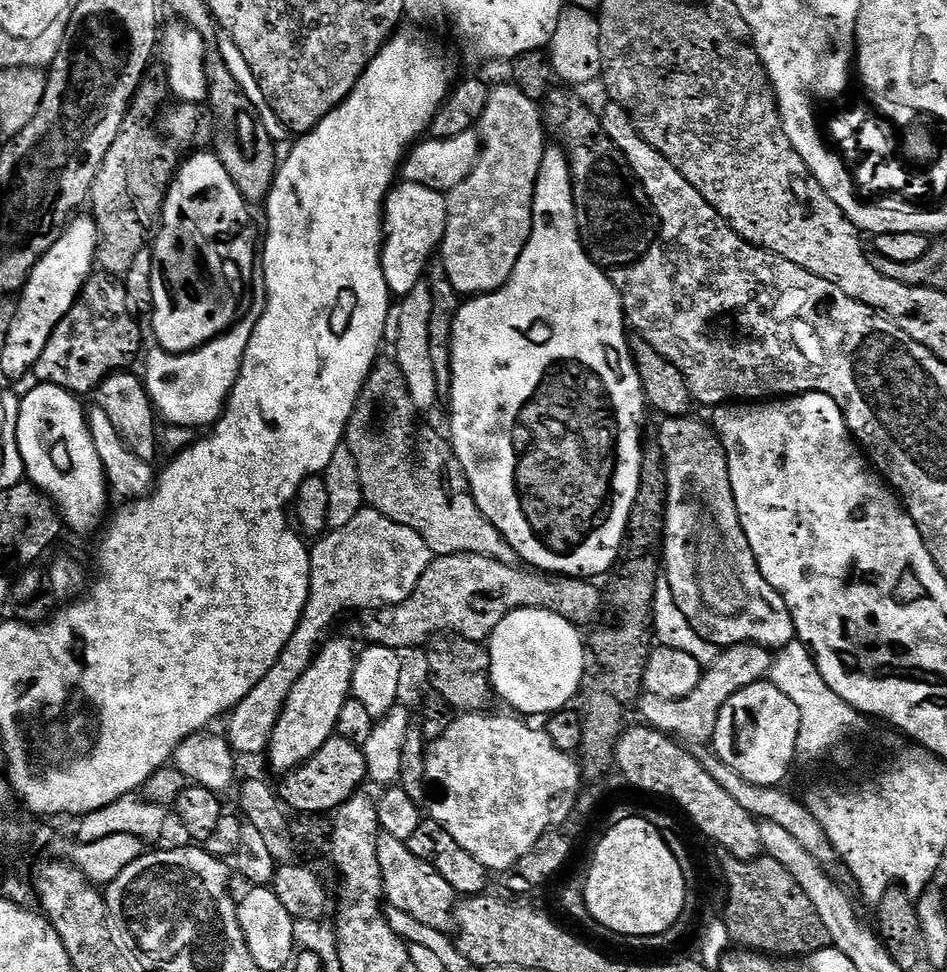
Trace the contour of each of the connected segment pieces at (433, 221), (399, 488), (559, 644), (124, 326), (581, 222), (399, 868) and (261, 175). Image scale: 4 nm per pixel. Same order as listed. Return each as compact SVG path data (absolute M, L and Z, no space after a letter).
M407 182L397 183L388 193L384 201L384 243L380 249L380 265L393 297L410 294L410 290L425 279L426 269L444 241L447 221L445 193L436 192L430 186Z
M377 359L372 367L346 433L346 446L358 462L365 505L402 526L410 526L430 546L433 557L482 554L482 558L516 564L518 557L510 542L482 514L451 443L436 432L424 432L416 444L412 431L418 409L412 404L406 378L395 359L384 359Z
M519 608L510 614L506 614L506 618L502 618L502 622L498 622L498 626L493 630L491 636L486 641L486 647L490 654L490 670L489 676L492 678L492 690L497 697L500 696L509 704L513 713L519 714L524 718L532 718L528 716L547 717L554 712L563 712L569 707L568 704L577 699L580 694L580 683L582 682L582 674L584 673L584 657L586 655L586 640L585 637L580 637L581 629L577 625L571 624L566 618L562 618L558 614L554 614L550 610L538 610L537 608Z
M93 274L80 291L76 305L62 322L58 322L54 334L50 334L50 342L46 342L46 350L42 350L42 358L36 363L35 379L41 384L65 388L73 394L95 393L110 373L133 367L140 352L140 328L135 318L123 279Z
M549 91L542 108L547 131L557 136L572 165L572 197L580 241L588 257L605 270L635 264L652 248L658 217L646 190L628 166L628 159L600 125L600 117L568 92Z
M381 834L377 848L378 866L382 866L382 882L387 903L410 914L426 926L447 929L458 903L458 897L450 882L446 882L446 878L442 878L442 874L434 870L434 866L414 858L414 854L410 854L407 843L403 840Z
M212 50L204 57L204 69L208 75L208 98L210 111L214 117L214 151L216 157L226 166L226 174L238 186L249 205L267 201L268 191L272 188L272 180L276 177L278 156L276 160L277 145L272 142L263 144L260 141L262 129L257 117L247 112L244 93L240 91L238 82L230 74L226 62L220 57L219 51Z

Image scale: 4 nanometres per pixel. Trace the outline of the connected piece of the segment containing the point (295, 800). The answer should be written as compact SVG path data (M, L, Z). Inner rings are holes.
M333 734L304 764L287 773L278 785L278 795L281 801L293 813L315 812L331 814L342 802L346 802L355 792L361 791L368 780L368 767L364 757L364 749L354 742L346 742L346 738Z

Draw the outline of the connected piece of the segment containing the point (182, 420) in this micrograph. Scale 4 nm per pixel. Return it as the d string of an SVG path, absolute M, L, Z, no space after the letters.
M258 258L252 271L250 303L240 319L228 331L192 352L155 350L156 352L149 354L148 361L144 364L144 372L142 371L142 379L161 421L169 420L180 428L207 429L215 425L224 412L224 403L236 385L246 346L250 346L254 326L265 310L267 297L264 262Z

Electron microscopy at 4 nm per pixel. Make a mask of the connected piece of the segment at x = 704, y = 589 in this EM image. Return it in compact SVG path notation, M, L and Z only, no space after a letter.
M691 415L673 416L663 421L664 425L660 428L660 441L658 447L660 453L664 456L664 465L666 466L666 478L668 479L668 509L664 511L664 535L662 537L662 572L666 577L666 582L670 586L670 590L674 594L674 602L678 606L678 610L682 610L682 614L686 614L686 618L690 622L690 626L694 626L694 630L702 638L706 638L712 644L717 646L731 646L733 644L758 644L762 648L769 650L779 650L784 648L791 640L797 639L796 627L792 621L792 611L786 606L786 602L778 594L778 590L774 590L774 586L770 586L770 582L766 582L766 578L762 578L762 570L758 570L758 562L754 558L754 550L750 550L750 542L746 538L746 534L740 525L740 515L738 514L738 506L734 502L734 494L730 486L730 470L728 469L728 459L724 453L724 447L720 441L720 437L707 423L704 424L700 420L692 420Z

